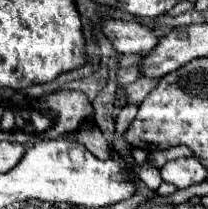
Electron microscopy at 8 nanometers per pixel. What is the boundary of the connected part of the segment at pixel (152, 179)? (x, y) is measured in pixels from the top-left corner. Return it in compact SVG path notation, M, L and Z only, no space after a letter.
M136 164L136 166L134 166L134 172L136 172L136 176L138 176L148 188L158 188L158 186L162 184L160 172L158 172L154 166L148 166L148 164Z

